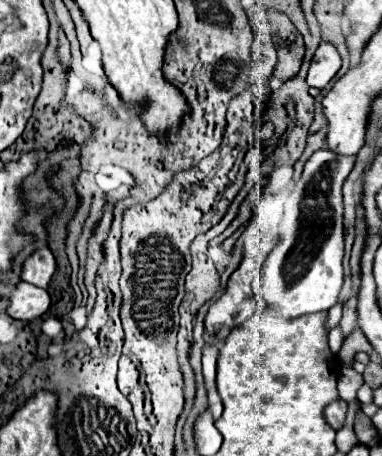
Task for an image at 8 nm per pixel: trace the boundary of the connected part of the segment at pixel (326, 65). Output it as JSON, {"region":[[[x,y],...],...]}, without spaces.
{"region":[[[319,44],[313,60],[311,60],[311,68],[307,74],[307,84],[313,88],[325,88],[329,84],[329,80],[339,72],[341,68],[341,58],[335,50],[333,44]]]}

